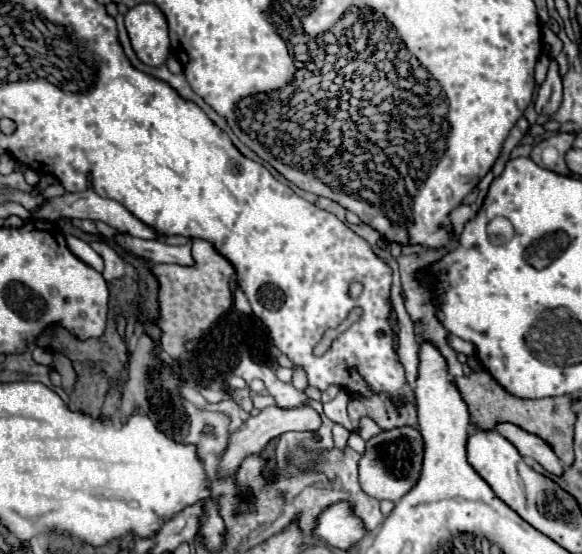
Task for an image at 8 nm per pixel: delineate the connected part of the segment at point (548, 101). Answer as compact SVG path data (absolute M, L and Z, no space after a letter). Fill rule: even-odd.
M550 56L550 68L548 68L548 76L542 82L540 90L538 90L538 98L536 98L536 112L544 114L544 116L554 116L556 110L560 108L562 102L562 76L560 76L560 68L558 62Z

